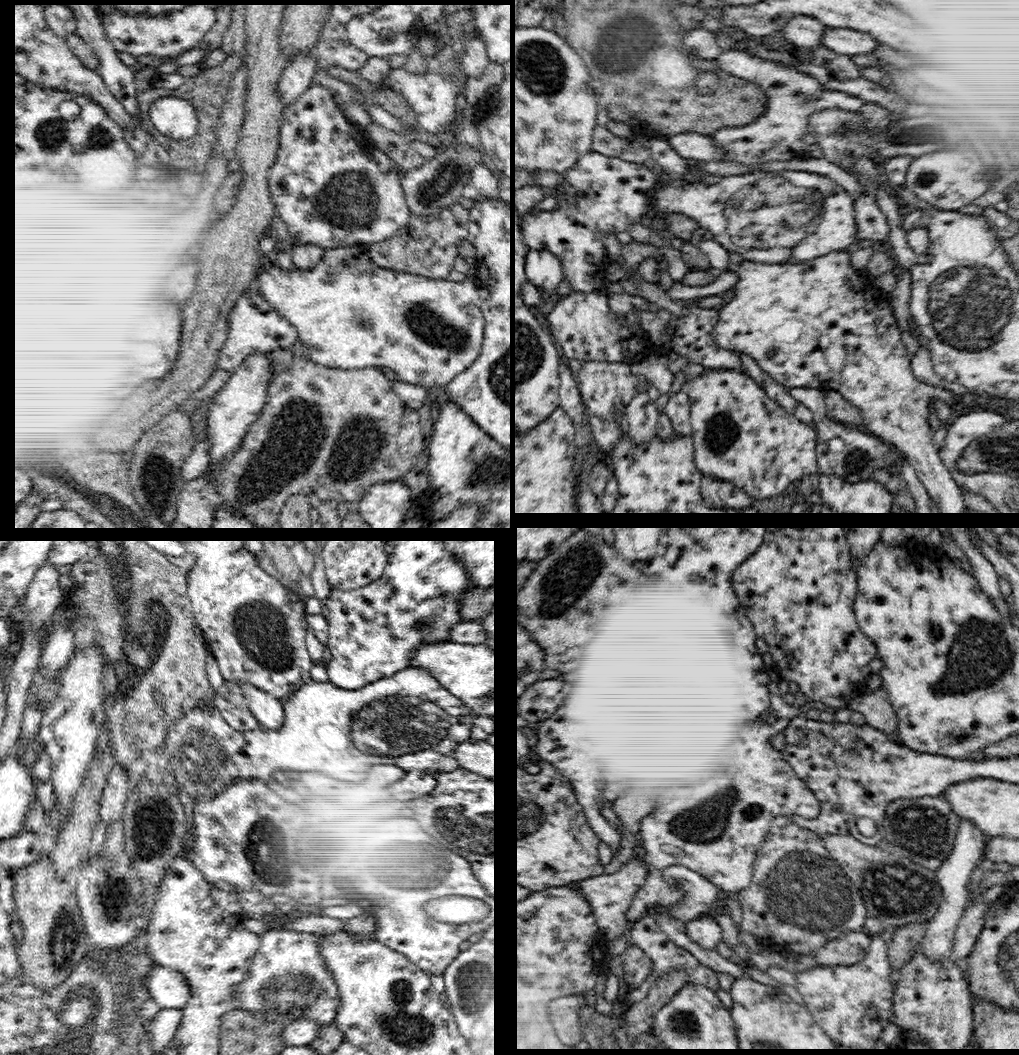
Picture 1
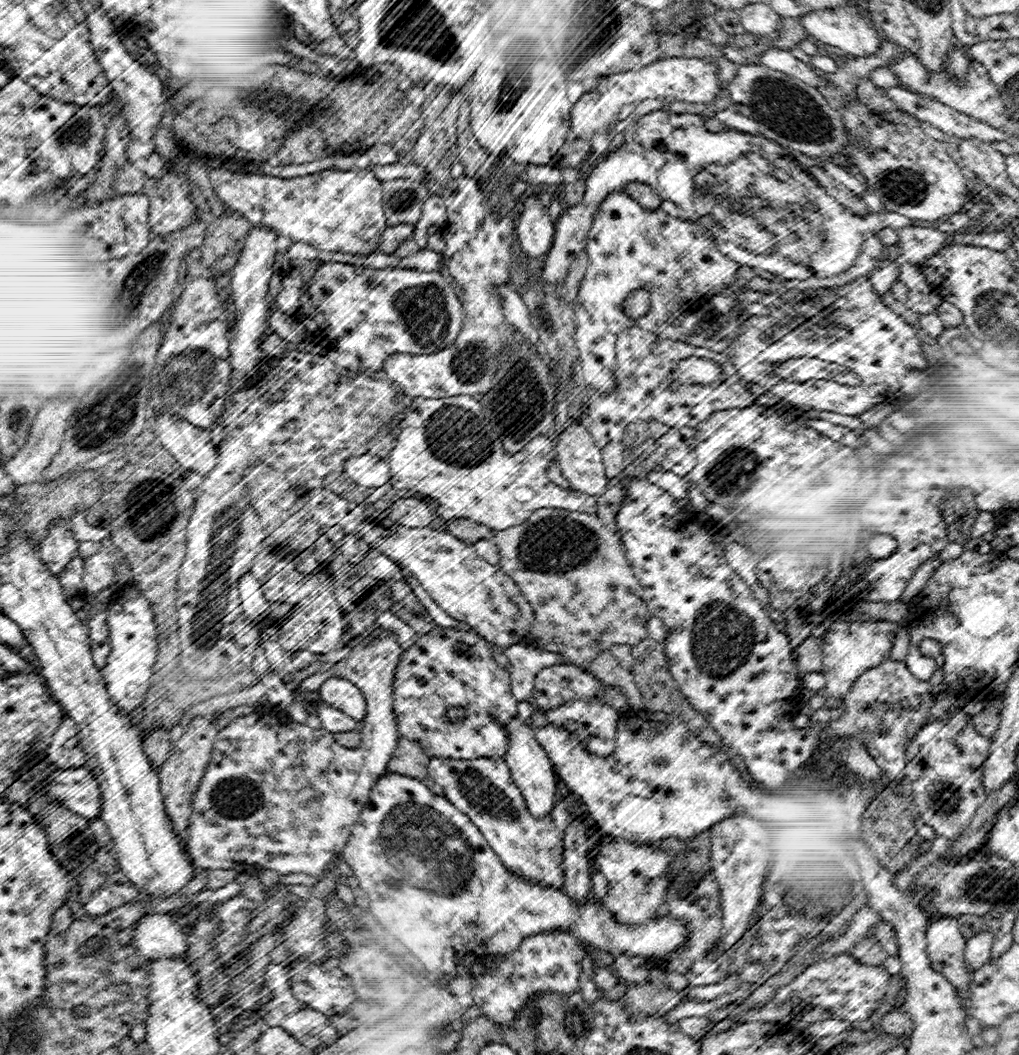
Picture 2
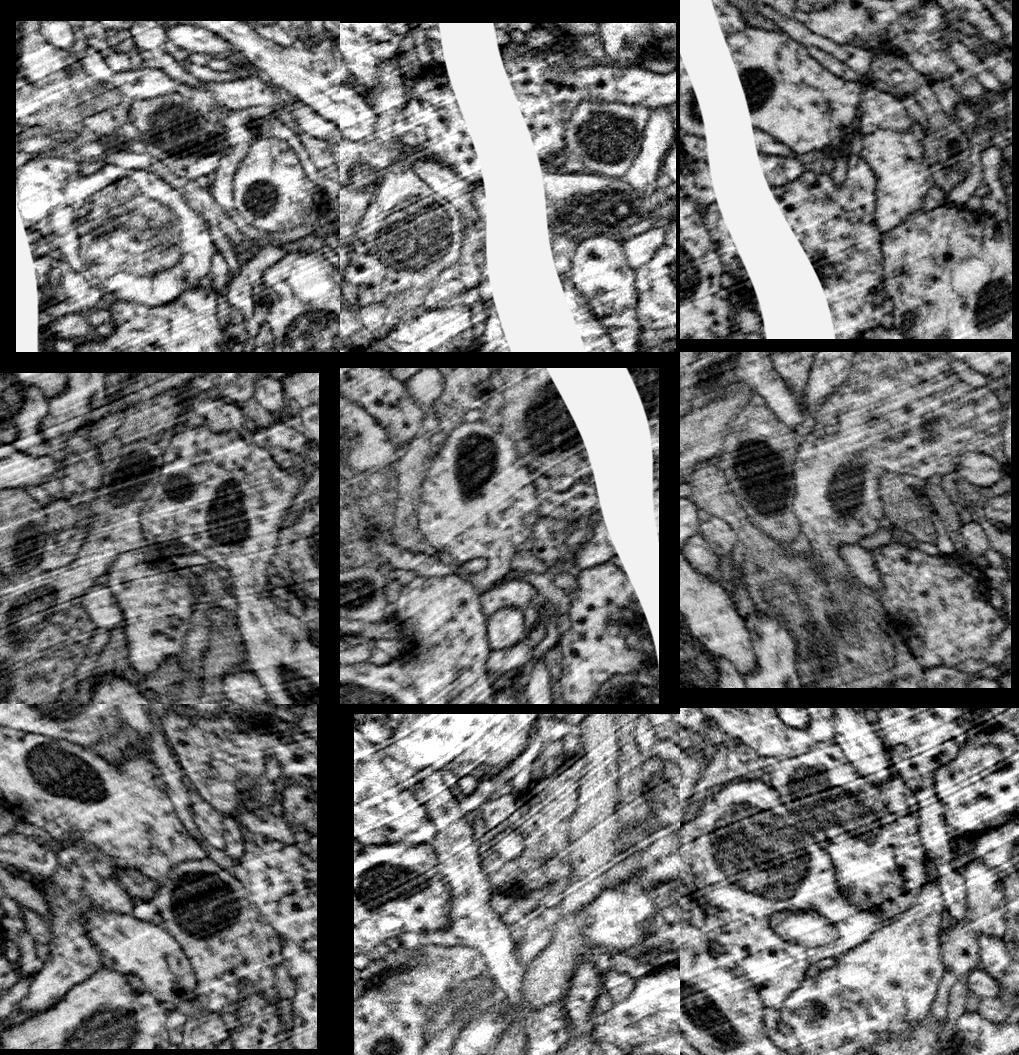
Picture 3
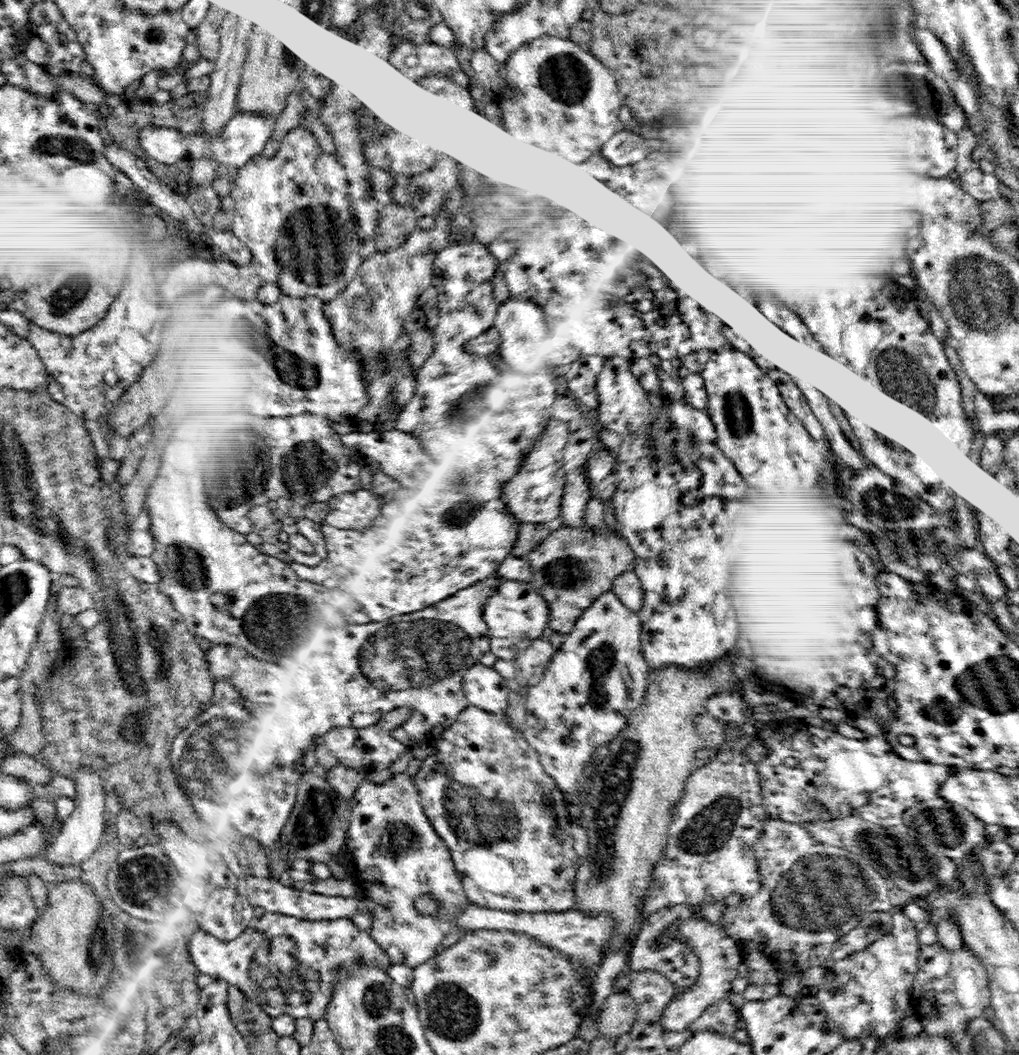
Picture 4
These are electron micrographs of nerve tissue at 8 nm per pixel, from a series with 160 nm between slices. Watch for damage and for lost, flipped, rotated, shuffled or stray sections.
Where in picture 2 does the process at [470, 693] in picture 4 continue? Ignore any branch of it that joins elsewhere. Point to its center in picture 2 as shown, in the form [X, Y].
[536, 777]

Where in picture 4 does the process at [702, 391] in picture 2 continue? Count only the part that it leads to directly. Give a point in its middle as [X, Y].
[586, 369]

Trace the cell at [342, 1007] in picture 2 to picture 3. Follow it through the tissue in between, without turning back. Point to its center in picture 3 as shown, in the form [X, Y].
[245, 691]

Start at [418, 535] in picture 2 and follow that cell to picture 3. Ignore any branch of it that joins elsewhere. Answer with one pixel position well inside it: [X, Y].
[158, 959]

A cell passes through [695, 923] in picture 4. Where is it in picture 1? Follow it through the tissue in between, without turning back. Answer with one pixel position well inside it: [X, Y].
[705, 931]

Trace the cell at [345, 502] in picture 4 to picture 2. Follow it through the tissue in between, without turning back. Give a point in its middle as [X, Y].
[366, 470]

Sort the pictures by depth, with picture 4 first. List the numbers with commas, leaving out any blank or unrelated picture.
4, 1, 3, 2

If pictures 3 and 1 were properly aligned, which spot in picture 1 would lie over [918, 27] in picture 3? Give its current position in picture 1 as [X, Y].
[869, 366]

